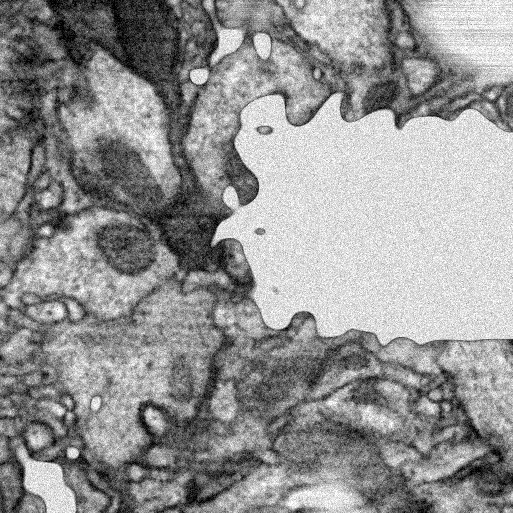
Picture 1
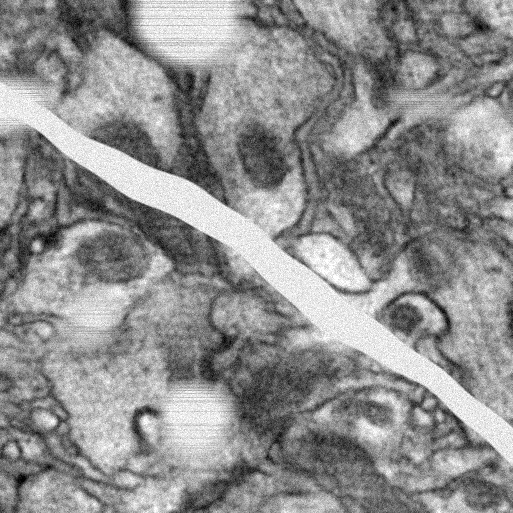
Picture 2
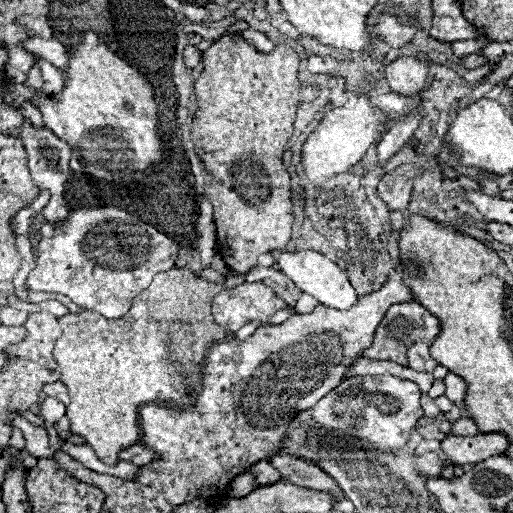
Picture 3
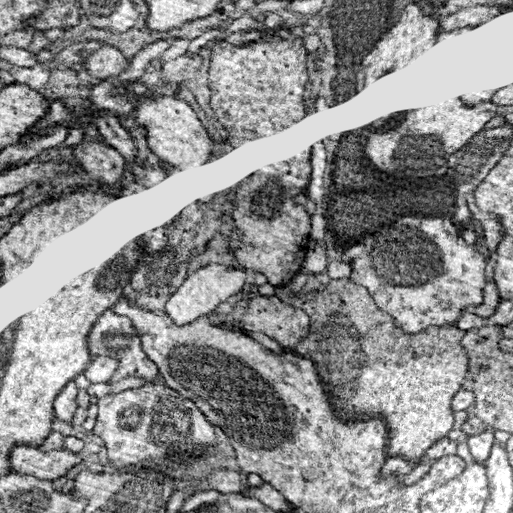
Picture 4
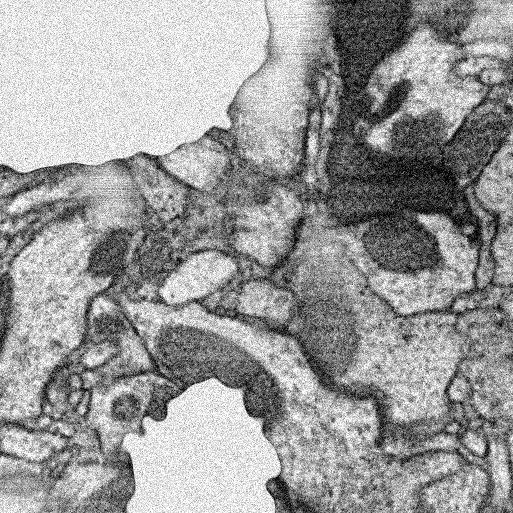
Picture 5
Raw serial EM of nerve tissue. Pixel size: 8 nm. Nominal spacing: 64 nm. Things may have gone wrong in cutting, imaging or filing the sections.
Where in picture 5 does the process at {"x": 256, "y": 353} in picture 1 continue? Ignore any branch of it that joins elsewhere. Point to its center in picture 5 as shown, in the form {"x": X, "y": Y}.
{"x": 259, "y": 299}

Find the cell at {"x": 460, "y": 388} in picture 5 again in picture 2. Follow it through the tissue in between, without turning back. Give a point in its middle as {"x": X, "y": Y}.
{"x": 49, "y": 404}

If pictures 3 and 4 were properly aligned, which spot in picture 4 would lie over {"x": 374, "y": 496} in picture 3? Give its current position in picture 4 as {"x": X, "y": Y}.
{"x": 143, "y": 505}

